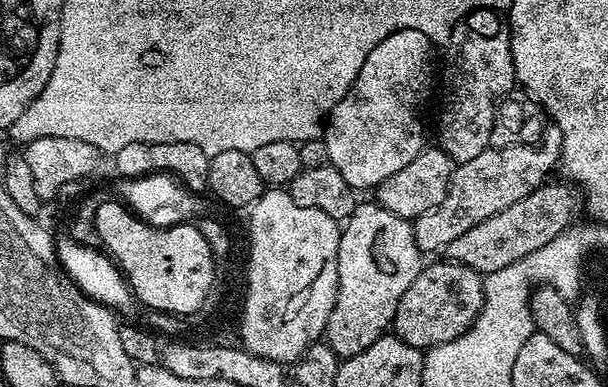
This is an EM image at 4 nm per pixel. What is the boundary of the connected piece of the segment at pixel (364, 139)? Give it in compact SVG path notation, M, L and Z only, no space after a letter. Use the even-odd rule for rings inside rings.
M415 30L392 32L392 36L380 40L380 44L376 44L376 48L372 48L372 52L368 52L368 60L364 60L364 68L360 68L352 88L348 88L345 96L330 109L324 123L324 141L328 148L328 156L330 157L329 165L334 166L336 172L340 172L340 176L344 176L344 180L348 180L348 184L354 187L355 191L362 192L362 190L366 189L366 191L369 191L371 188L379 186L381 182L388 180L388 176L392 176L392 172L400 172L400 168L412 164L412 160L416 160L416 156L427 145L426 101L429 100L430 93L433 90L435 93L436 90L436 58L434 62L434 53L436 53L436 47L434 43L428 40L428 36L424 36L424 32L416 32Z

